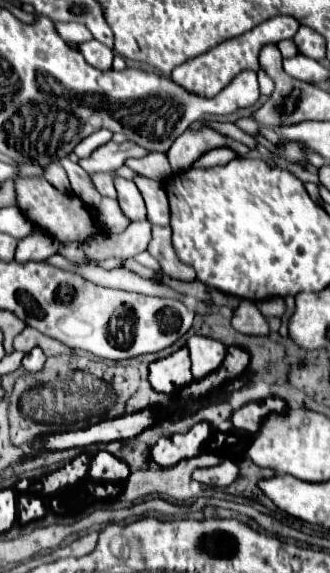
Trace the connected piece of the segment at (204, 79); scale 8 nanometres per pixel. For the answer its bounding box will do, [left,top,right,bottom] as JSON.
[171,17,299,97]

